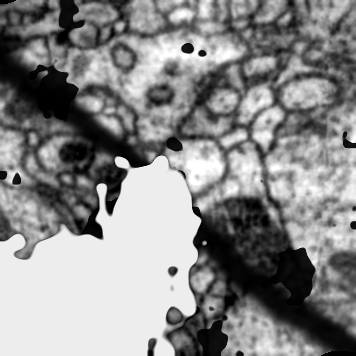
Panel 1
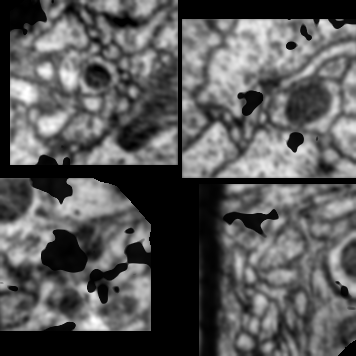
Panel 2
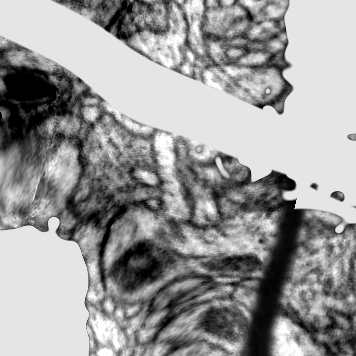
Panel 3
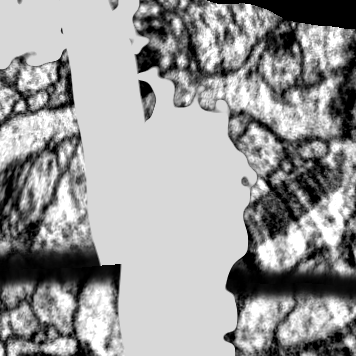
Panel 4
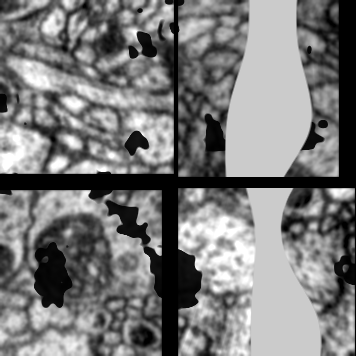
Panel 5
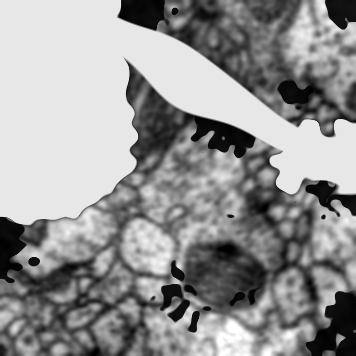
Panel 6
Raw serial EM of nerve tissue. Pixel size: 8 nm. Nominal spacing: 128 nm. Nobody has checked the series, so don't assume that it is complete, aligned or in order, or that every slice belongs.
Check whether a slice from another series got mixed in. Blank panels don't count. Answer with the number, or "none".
4

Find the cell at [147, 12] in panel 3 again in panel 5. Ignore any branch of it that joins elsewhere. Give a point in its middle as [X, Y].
[86, 53]

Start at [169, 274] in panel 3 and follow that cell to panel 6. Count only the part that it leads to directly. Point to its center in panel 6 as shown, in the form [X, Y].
[225, 262]

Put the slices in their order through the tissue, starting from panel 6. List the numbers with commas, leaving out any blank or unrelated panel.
6, 1, 5, 2, 3

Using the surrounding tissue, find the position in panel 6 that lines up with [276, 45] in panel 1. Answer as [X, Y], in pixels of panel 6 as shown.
[62, 330]

